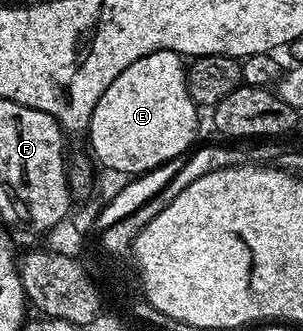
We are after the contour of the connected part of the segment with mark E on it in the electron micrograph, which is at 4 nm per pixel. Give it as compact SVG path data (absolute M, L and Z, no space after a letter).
M174 51L148 53L132 61L132 65L128 65L128 69L124 69L124 73L120 73L120 77L116 77L108 89L104 89L100 101L96 101L96 109L92 109L88 136L90 135L90 147L94 150L93 158L98 158L108 170L119 171L123 177L135 177L154 170L173 158L185 156L195 146L200 114L198 104L190 100L186 69L183 56Z

